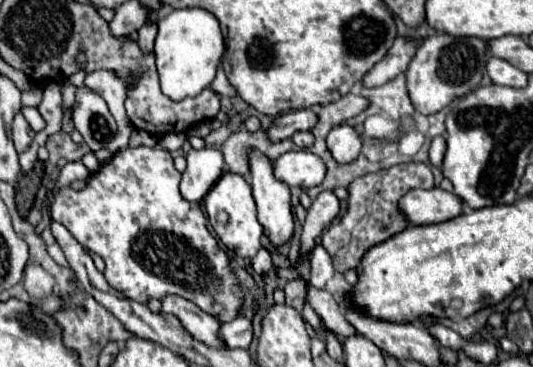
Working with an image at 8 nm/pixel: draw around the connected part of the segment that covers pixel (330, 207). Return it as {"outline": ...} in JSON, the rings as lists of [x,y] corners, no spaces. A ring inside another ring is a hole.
{"outline":[[[327,191],[321,193],[311,209],[307,211],[307,219],[303,223],[303,233],[301,233],[301,251],[299,251],[299,259],[307,259],[315,247],[315,239],[321,235],[321,231],[339,215],[341,203],[339,199]]]}

